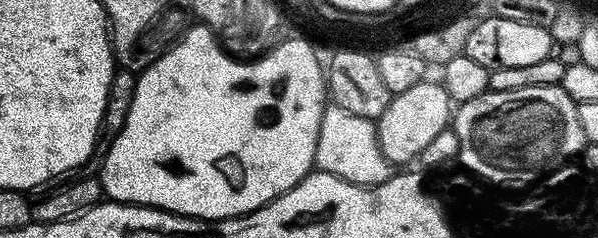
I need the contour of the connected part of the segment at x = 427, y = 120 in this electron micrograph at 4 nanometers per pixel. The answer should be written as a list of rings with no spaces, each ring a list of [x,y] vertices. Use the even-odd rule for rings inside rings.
[[[429,78],[420,80],[415,86],[411,86],[411,90],[396,93],[390,99],[387,110],[383,110],[383,114],[375,121],[381,152],[389,159],[390,165],[412,165],[409,163],[412,160],[414,163],[420,157],[424,148],[435,139],[435,134],[450,127],[451,101],[447,90],[444,84],[440,82],[432,84],[431,80]]]

